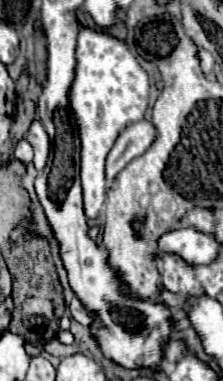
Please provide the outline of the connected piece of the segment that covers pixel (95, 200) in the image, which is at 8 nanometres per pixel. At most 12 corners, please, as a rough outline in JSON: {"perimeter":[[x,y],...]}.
{"perimeter":[[80,28],[70,104],[86,218],[106,202],[106,156],[144,118],[148,74],[126,42]]}

